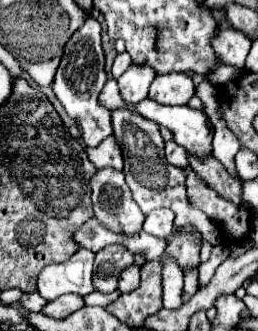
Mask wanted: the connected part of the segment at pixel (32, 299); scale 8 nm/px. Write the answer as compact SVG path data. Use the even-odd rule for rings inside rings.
M23 292L20 303L28 312L40 312L42 307L48 303L38 292Z

